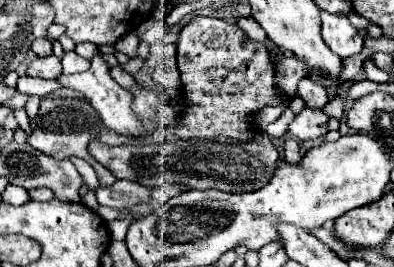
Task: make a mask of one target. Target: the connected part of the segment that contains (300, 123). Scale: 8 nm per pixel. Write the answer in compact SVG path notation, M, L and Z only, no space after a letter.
M304 107L296 119L290 123L290 133L296 139L316 139L326 135L326 121L328 115L322 109Z

